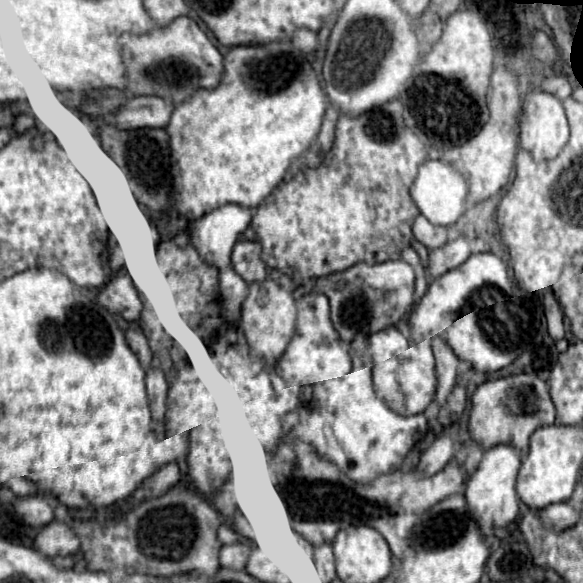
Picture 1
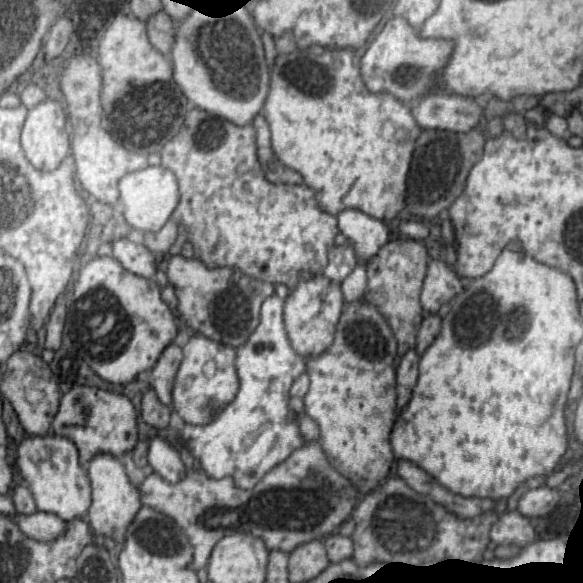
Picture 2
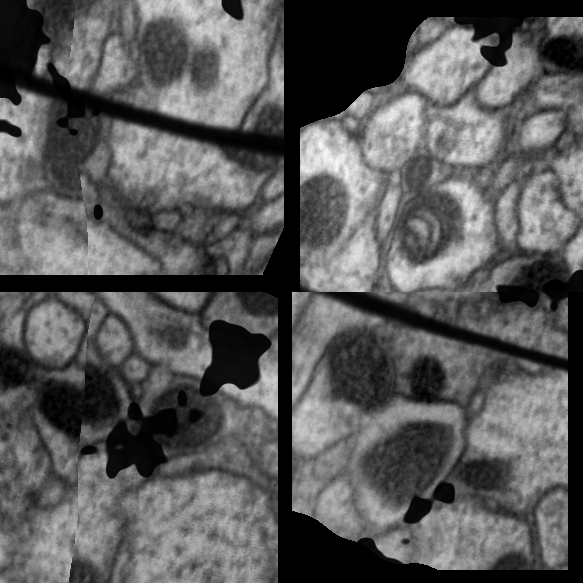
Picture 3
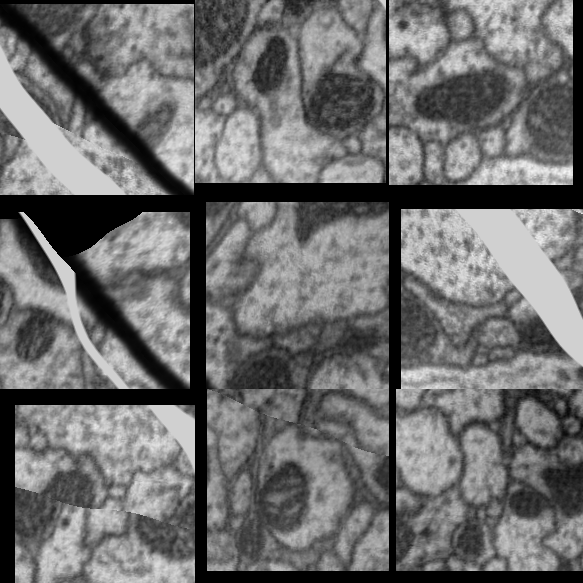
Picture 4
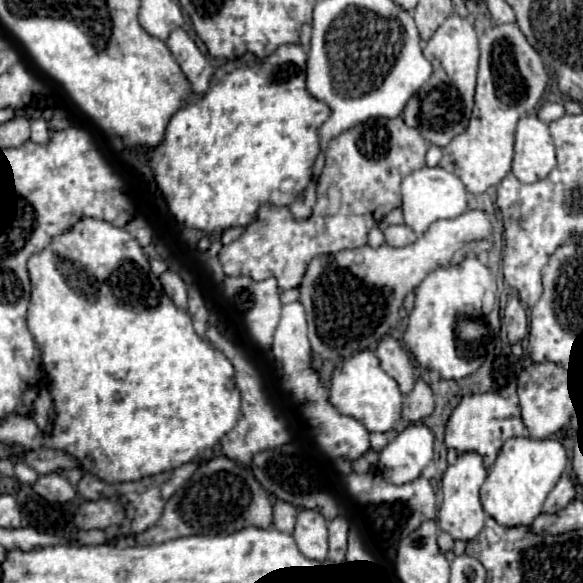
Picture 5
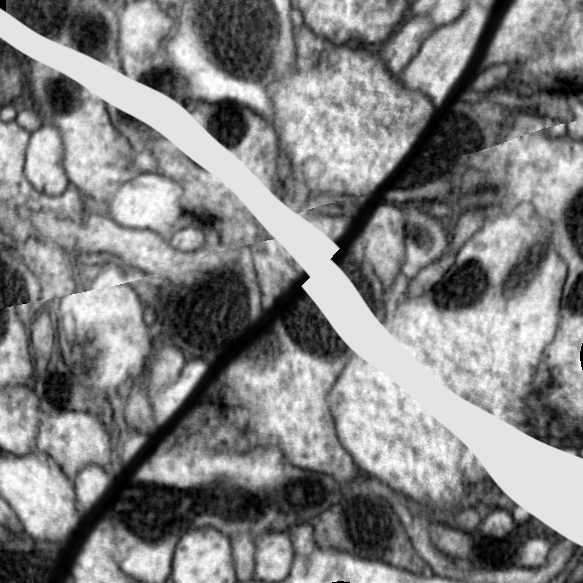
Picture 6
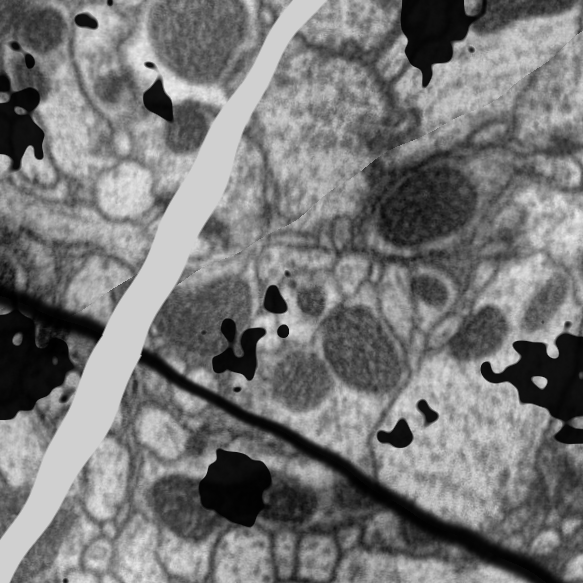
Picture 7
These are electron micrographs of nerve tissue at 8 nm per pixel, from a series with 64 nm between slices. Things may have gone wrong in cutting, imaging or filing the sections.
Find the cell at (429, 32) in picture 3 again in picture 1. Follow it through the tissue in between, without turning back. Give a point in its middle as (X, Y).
(579, 499)

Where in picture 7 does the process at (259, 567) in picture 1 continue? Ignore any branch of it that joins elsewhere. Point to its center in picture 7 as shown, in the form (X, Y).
(316, 554)

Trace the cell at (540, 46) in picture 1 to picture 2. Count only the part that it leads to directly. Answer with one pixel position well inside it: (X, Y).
(55, 43)

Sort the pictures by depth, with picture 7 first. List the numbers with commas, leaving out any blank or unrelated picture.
7, 6, 5, 4, 3, 2, 1

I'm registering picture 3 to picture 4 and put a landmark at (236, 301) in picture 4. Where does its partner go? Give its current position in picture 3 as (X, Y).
(4, 211)

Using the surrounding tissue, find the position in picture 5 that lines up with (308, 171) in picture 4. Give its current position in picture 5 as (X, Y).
(468, 180)

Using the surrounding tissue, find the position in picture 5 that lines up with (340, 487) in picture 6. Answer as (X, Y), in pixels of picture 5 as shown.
(245, 463)

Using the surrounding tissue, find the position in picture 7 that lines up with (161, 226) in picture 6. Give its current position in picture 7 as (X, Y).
(139, 216)

